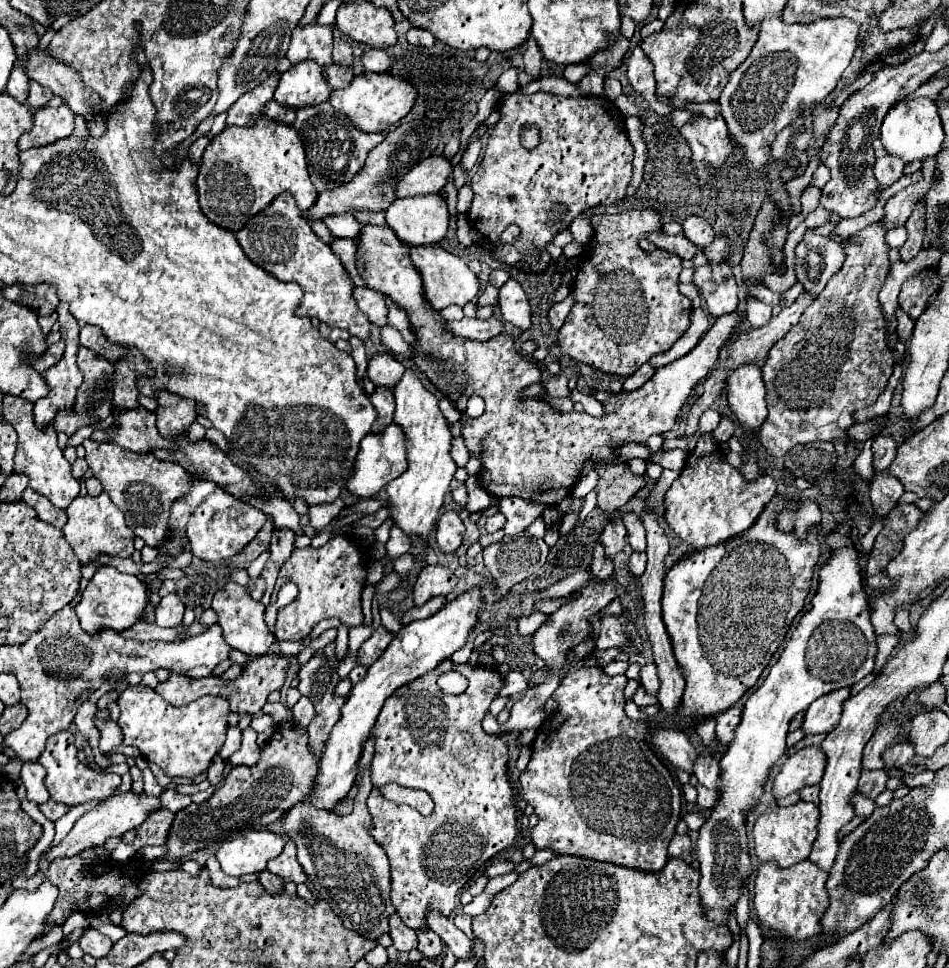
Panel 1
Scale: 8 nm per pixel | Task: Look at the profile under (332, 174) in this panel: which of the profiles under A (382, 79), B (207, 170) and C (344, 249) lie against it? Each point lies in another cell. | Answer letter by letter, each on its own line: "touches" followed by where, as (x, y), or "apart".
A: touches (352, 121)
B: touches (305, 159)
C: apart

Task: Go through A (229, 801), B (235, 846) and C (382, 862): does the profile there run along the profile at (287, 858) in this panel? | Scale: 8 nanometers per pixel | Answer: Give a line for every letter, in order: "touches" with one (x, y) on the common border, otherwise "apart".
A: apart
B: touches (278, 855)
C: touches (297, 857)

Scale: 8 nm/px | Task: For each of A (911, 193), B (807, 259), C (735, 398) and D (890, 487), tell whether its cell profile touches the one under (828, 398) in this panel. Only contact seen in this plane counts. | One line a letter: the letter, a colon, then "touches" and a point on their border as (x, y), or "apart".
A: touches (882, 226)
B: touches (836, 271)
C: touches (765, 400)
D: apart

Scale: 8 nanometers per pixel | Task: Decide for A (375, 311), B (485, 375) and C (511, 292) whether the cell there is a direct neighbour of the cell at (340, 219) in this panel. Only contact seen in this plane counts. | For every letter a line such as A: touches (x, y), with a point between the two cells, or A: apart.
A: apart
B: touches (359, 232)
C: apart

